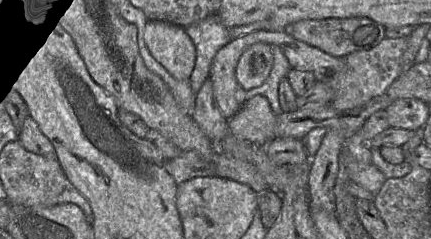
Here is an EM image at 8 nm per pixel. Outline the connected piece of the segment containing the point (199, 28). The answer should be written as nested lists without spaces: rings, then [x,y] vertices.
[[[215,16],[191,24],[184,29],[196,47],[196,61],[189,82],[192,91],[197,93],[209,77],[210,67],[216,53],[232,39],[229,35],[229,28],[225,27]]]

